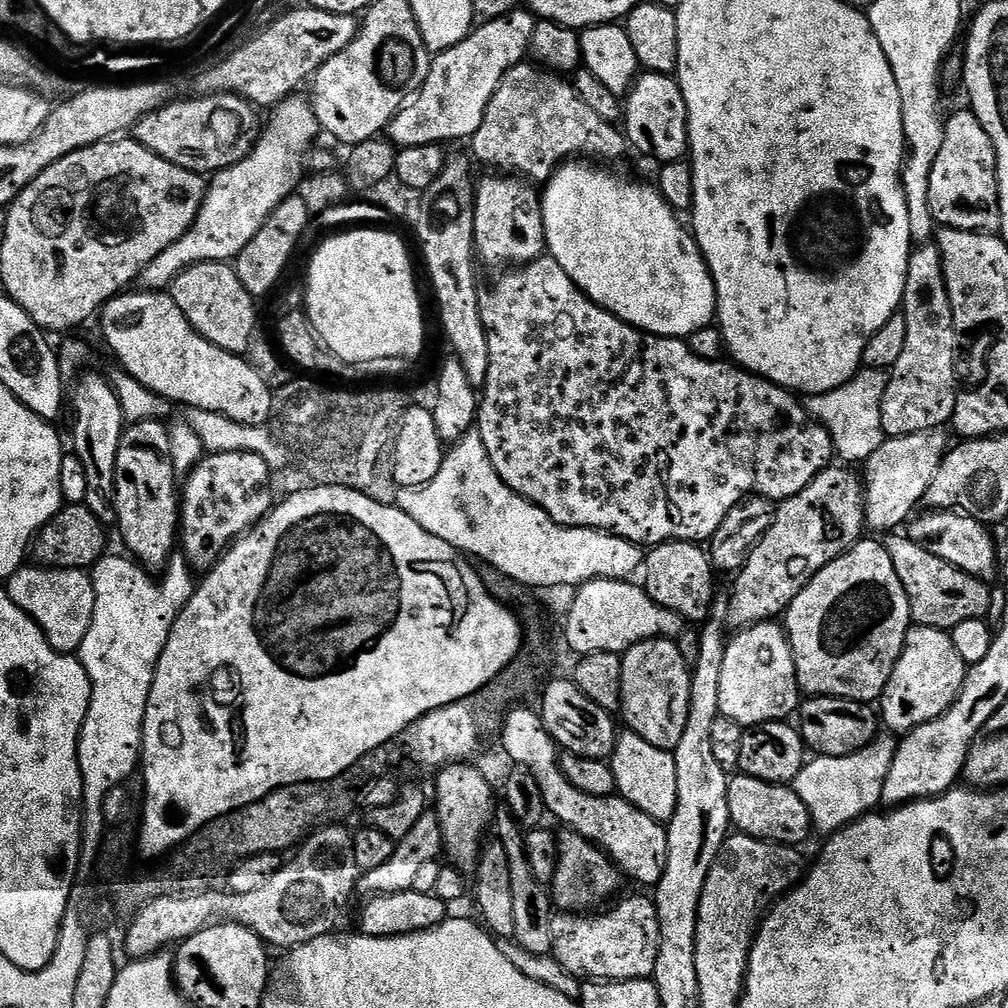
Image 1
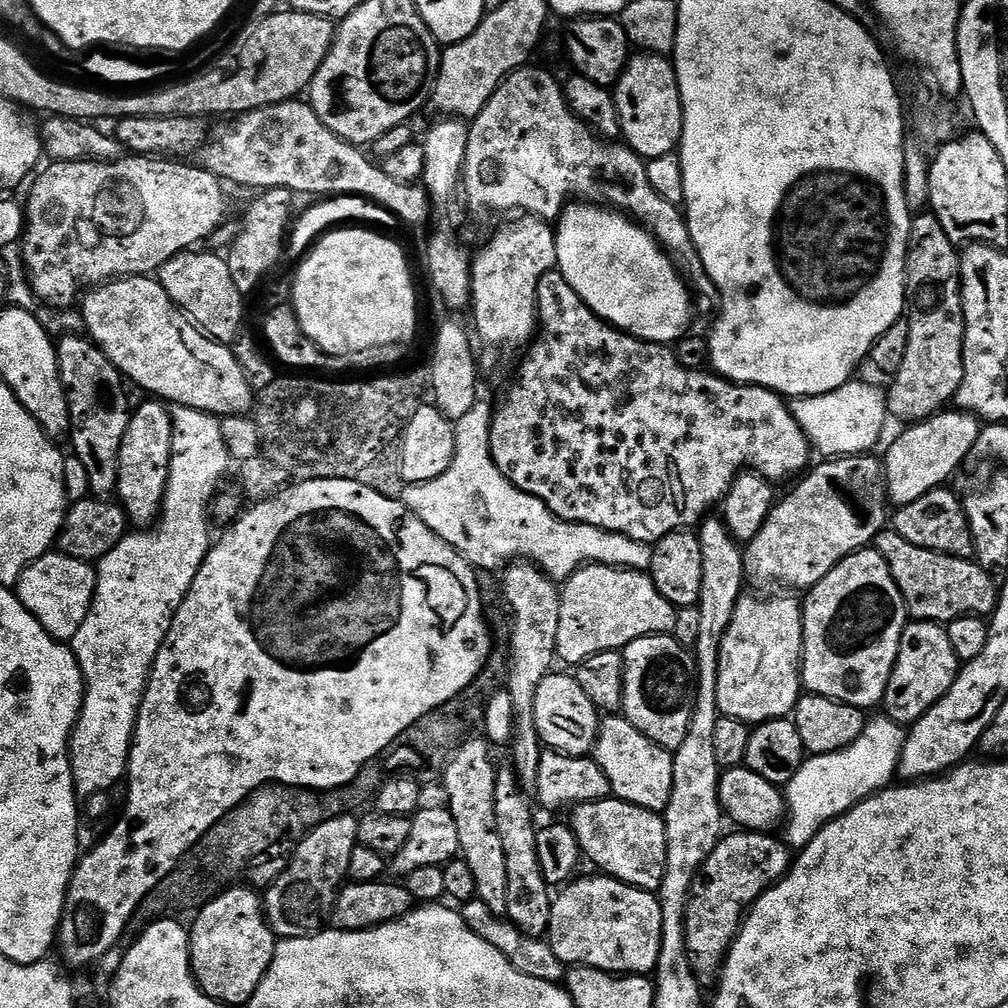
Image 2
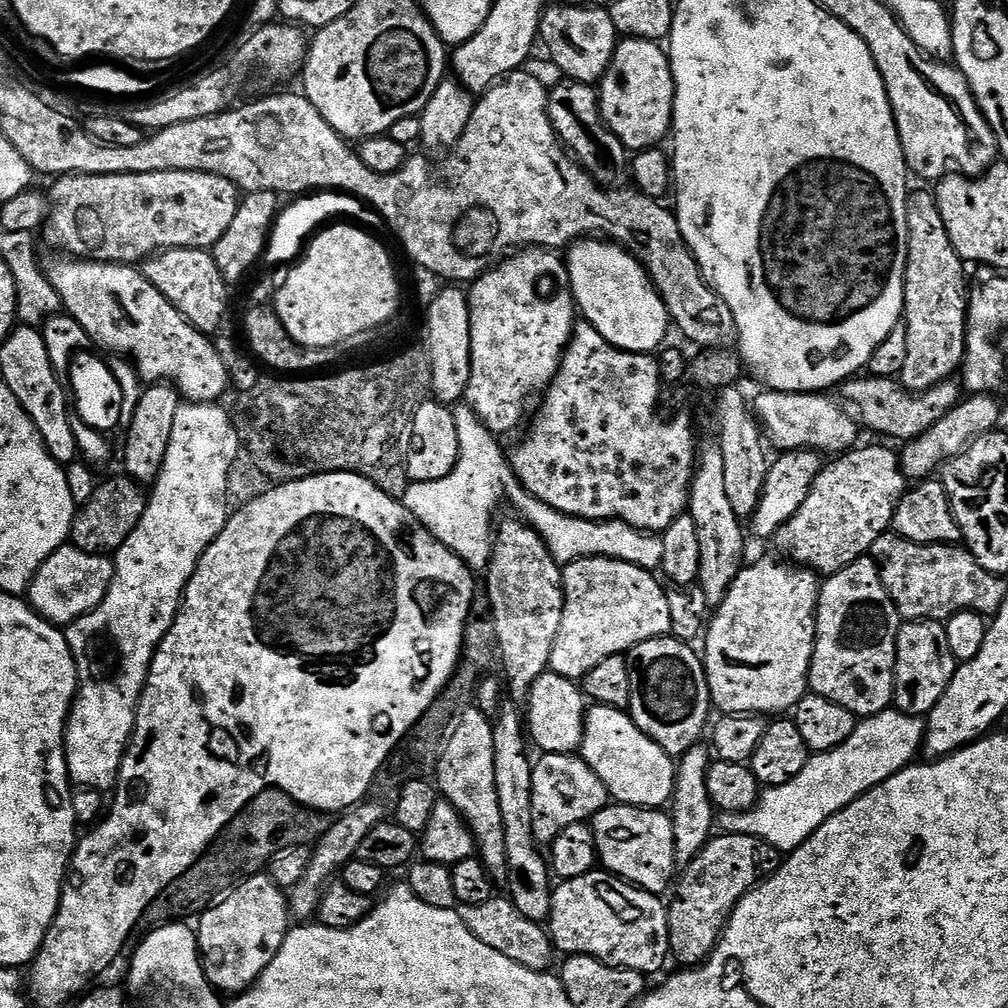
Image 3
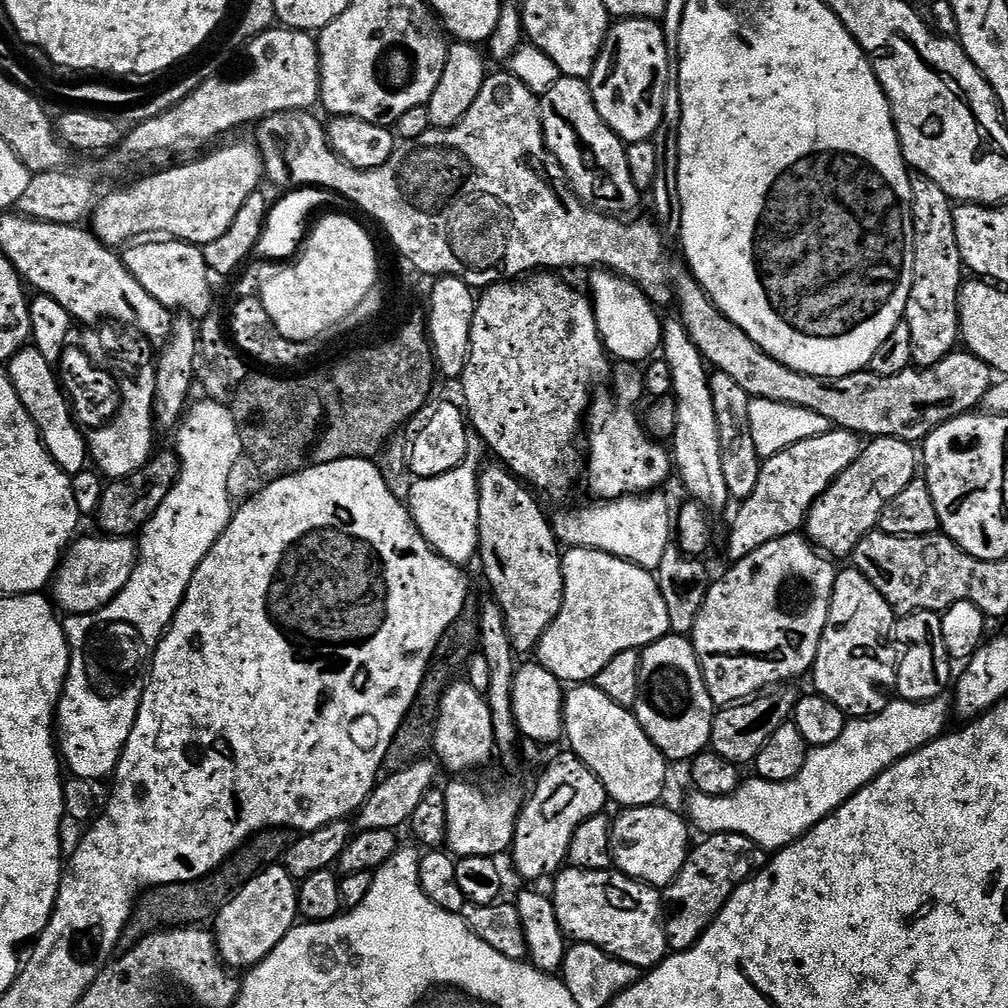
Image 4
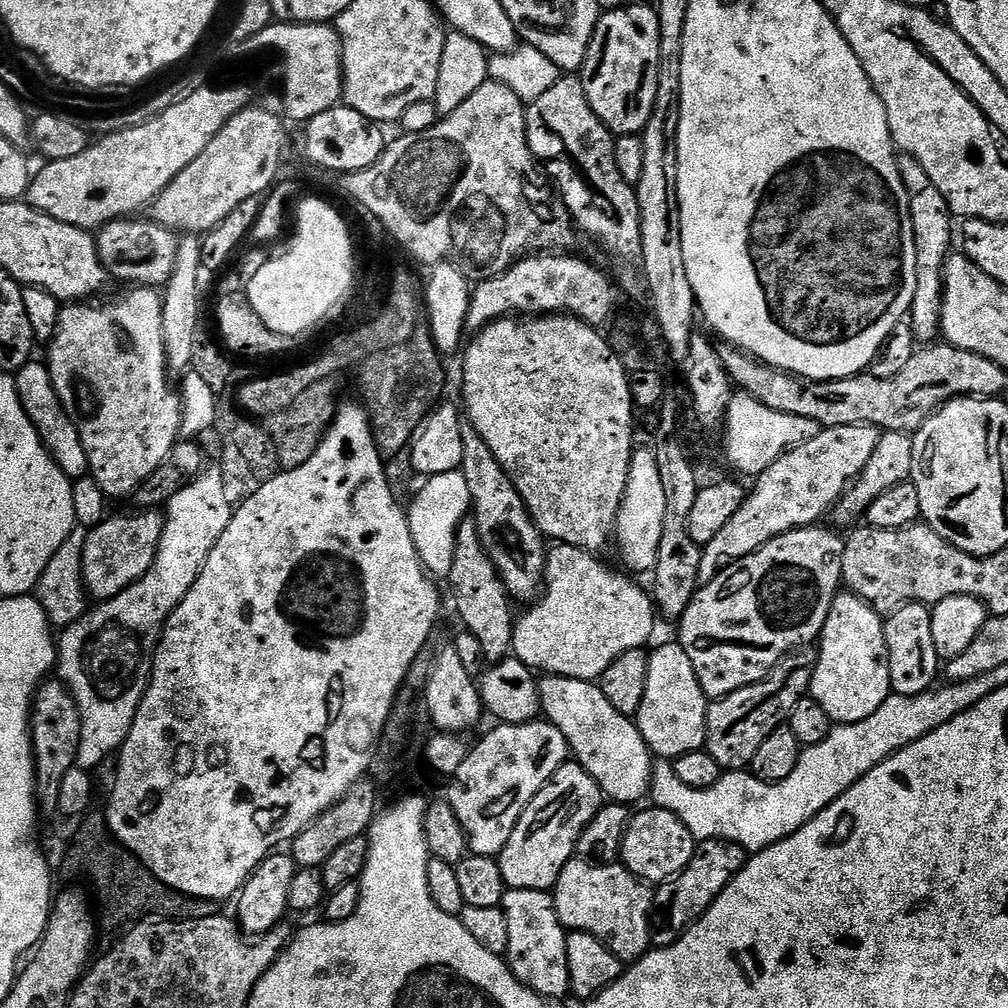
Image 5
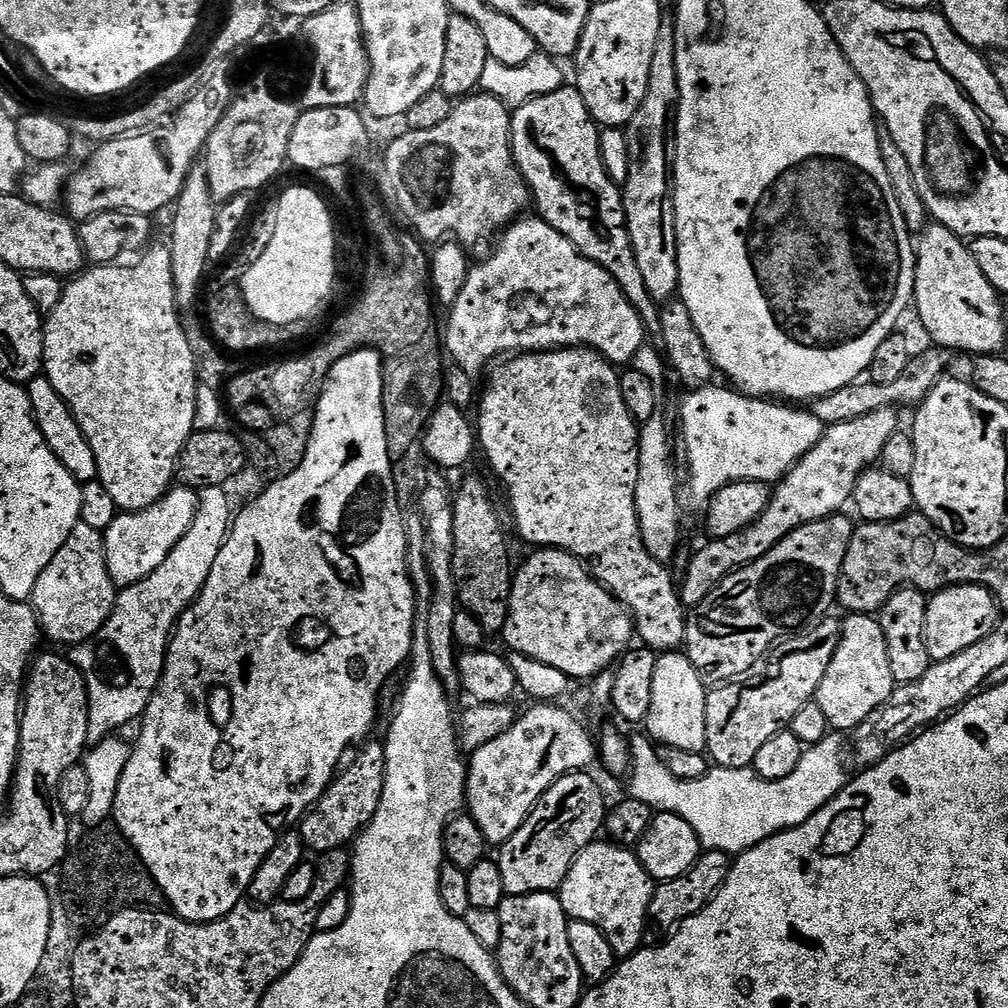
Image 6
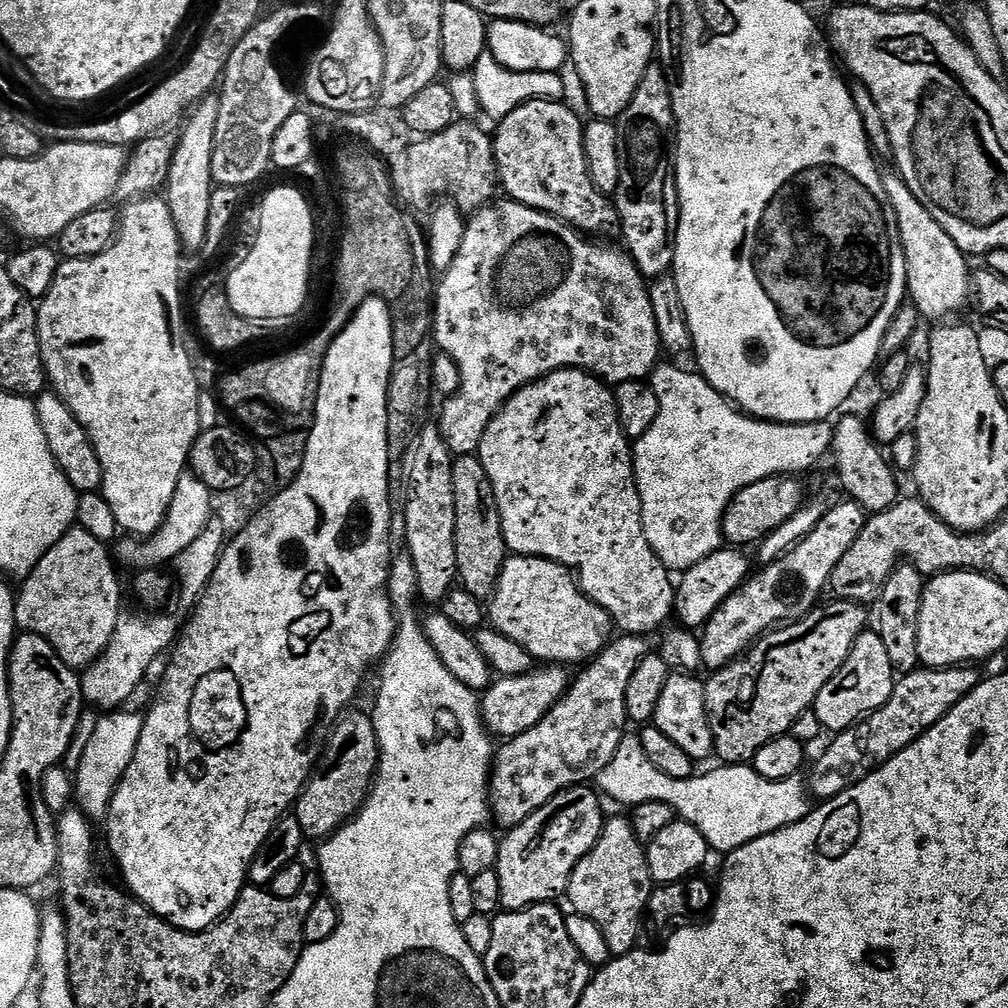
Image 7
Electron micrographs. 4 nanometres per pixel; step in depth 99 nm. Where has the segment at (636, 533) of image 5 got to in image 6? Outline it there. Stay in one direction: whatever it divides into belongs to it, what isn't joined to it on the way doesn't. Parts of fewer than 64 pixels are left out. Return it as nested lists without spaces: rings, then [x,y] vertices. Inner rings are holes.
[[[663,415],[643,421],[639,429],[638,486],[636,513],[646,550],[659,564],[673,563],[680,544],[680,492],[676,489],[676,468],[672,465],[672,448],[668,445],[668,428]]]

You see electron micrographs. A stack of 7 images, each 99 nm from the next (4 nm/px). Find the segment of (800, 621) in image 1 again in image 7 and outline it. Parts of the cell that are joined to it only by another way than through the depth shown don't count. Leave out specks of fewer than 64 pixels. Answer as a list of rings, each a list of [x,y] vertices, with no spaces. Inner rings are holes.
[[[875,630],[864,631],[854,642],[838,674],[834,674],[818,694],[814,709],[822,728],[832,734],[855,728],[864,717],[886,706],[897,679],[898,674],[890,666],[890,657],[886,655],[886,645],[880,635]]]

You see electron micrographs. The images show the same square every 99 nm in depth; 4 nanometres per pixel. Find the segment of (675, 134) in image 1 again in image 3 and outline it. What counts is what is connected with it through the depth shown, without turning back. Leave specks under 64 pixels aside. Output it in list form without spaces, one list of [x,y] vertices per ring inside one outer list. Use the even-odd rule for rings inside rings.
[[[621,39],[606,74],[600,79],[598,99],[602,118],[625,149],[637,153],[643,148],[663,145],[669,139],[675,97],[676,83],[667,51],[655,40]]]

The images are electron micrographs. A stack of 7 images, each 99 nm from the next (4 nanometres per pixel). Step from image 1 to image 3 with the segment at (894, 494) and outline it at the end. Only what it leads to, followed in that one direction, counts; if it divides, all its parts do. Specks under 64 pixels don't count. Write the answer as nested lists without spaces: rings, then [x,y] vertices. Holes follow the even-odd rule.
[[[972,394],[967,398],[961,399],[960,403],[946,414],[930,430],[926,430],[915,440],[907,441],[903,445],[904,452],[899,453],[900,469],[904,471],[905,477],[909,481],[919,482],[929,479],[932,472],[941,467],[944,461],[951,456],[957,456],[962,449],[968,447],[977,436],[985,436],[986,433],[993,431],[1000,420],[1000,404],[996,401],[997,397],[992,394]]]

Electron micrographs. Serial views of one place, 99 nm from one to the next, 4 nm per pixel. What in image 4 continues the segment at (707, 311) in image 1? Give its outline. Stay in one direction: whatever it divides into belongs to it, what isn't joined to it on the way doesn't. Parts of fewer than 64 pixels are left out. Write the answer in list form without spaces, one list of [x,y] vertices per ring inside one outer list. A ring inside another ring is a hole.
[[[596,270],[591,273],[591,276],[592,292],[590,291],[590,299],[592,309],[596,315],[596,325],[600,331],[600,337],[609,357],[616,359],[617,356],[617,361],[635,365],[655,357],[662,344],[662,316],[656,313],[659,312],[657,305],[649,300],[647,294],[641,288],[631,284],[623,276],[616,275],[615,272]]]

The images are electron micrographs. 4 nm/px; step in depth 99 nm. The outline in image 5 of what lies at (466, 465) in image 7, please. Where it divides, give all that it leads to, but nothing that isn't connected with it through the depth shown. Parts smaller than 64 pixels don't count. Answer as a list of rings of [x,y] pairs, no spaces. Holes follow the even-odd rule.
[[[475,519],[464,520],[458,526],[454,546],[454,566],[450,566],[447,583],[452,583],[452,596],[456,599],[456,612],[460,615],[463,627],[478,642],[482,642],[482,654],[489,665],[509,659],[516,620],[512,616],[514,601],[509,596],[490,554],[480,537]]]

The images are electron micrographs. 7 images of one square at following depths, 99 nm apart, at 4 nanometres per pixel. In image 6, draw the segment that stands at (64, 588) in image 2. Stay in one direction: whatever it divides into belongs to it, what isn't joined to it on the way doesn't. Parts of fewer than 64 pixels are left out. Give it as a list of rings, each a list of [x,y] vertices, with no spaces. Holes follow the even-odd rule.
[[[173,486],[166,495],[154,506],[141,512],[120,512],[114,522],[104,531],[104,557],[112,583],[117,589],[128,588],[131,584],[142,582],[182,542],[182,534],[190,530],[190,522],[194,522],[198,496],[193,489],[183,486]]]

